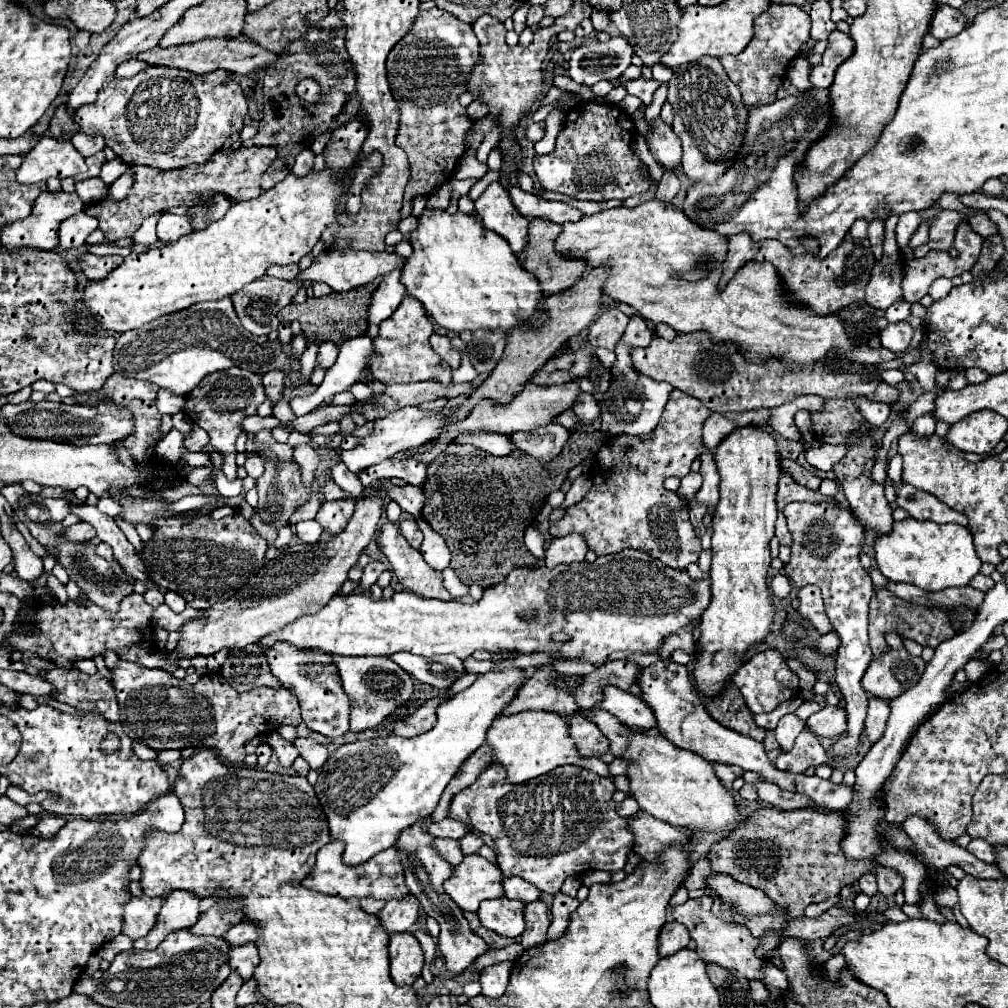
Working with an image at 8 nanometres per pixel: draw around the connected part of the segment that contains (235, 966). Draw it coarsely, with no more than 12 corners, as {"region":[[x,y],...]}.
{"region":[[256,944],[232,948],[228,964],[244,982],[260,958]]}

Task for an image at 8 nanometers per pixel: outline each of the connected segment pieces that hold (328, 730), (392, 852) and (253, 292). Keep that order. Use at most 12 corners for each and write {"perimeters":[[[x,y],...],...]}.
{"perimeters":[[[288,642],[266,650],[272,674],[298,696],[304,724],[338,738],[350,700],[328,654]],[[344,842],[320,848],[306,888],[340,898],[410,894],[398,846],[364,864],[342,862]],[[264,276],[234,294],[240,324],[250,334],[278,328],[296,282]]]}

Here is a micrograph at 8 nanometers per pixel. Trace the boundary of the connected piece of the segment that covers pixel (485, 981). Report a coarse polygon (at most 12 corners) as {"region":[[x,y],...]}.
{"region":[[512,962],[480,972],[480,994],[498,998],[508,986]]}

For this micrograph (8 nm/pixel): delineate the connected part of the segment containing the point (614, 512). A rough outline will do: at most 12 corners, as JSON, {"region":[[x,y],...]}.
{"region":[[674,390],[650,440],[600,448],[592,490],[550,534],[678,570],[702,548],[686,476],[710,410]]}

